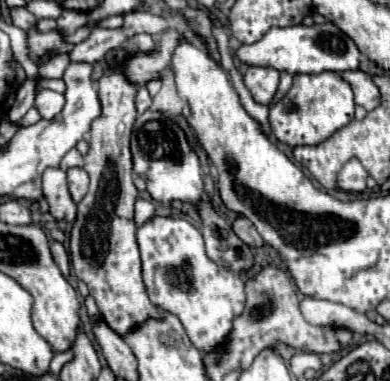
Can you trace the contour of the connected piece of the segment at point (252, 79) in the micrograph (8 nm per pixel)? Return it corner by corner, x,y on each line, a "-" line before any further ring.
250,66
244,74
244,84
252,92
252,96
258,104
270,106
276,90
278,90
278,78
280,78
280,72
274,68

